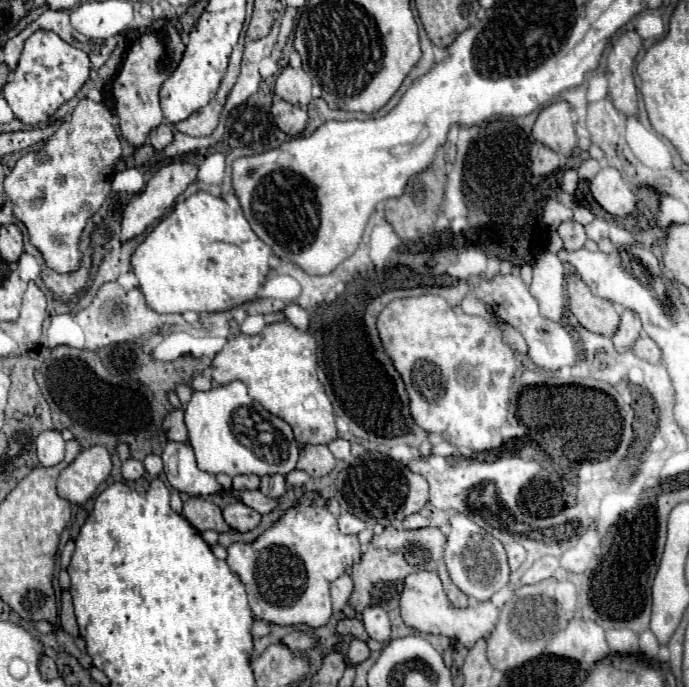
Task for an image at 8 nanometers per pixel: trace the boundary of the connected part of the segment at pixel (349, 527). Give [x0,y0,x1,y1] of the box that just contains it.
[338,514,366,534]

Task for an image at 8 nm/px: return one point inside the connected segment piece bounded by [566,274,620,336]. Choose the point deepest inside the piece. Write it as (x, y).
(598, 315)

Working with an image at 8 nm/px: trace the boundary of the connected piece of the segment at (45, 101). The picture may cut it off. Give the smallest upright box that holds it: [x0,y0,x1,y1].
[2,30,90,126]

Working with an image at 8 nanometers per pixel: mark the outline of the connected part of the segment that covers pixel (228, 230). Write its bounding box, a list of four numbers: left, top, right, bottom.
[130,192,272,312]

